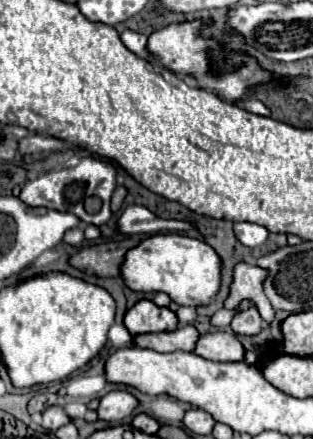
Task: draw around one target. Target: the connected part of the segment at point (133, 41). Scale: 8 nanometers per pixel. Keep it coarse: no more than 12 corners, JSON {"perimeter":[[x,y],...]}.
{"perimeter":[[123,31],[121,41],[137,57],[155,59],[147,49],[147,37]]}

